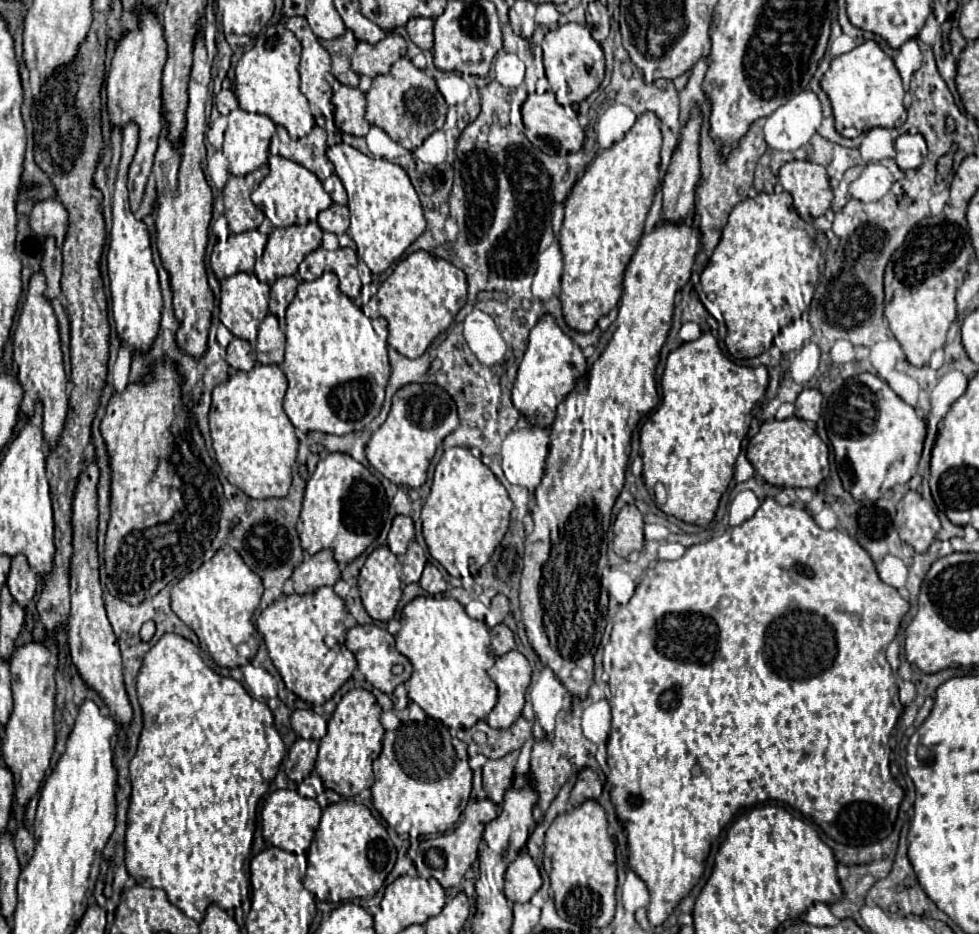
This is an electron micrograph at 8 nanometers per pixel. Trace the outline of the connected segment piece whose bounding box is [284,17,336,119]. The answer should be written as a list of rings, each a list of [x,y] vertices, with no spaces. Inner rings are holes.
[[[304,17],[284,19],[286,27],[294,31],[298,41],[302,43],[302,61],[300,61],[300,77],[302,77],[302,93],[306,95],[314,117],[332,117],[332,83],[336,81],[330,71],[330,53],[320,45],[316,35],[310,31]]]

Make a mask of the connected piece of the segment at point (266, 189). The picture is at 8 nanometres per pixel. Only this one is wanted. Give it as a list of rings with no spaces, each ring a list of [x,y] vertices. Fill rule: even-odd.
[[[270,157],[268,165],[270,165],[270,173],[260,181],[258,189],[252,191],[252,201],[270,219],[274,227],[306,225],[310,221],[316,221],[318,213],[332,205],[332,199],[322,189],[320,179],[314,173],[306,171],[306,167],[288,161],[284,157]]]

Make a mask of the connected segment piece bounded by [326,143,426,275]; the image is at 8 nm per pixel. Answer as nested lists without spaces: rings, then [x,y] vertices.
[[[346,143],[330,147],[326,155],[346,187],[350,209],[350,227],[346,233],[354,239],[358,257],[374,275],[380,275],[426,231],[426,219],[416,189],[400,165],[364,155]]]

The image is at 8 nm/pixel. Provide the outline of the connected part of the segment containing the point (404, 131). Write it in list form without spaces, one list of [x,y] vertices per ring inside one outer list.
[[[408,57],[398,59],[386,75],[378,75],[372,79],[366,101],[366,121],[380,127],[392,141],[408,151],[418,149],[428,135],[442,129],[448,109],[434,79],[416,69]]]

